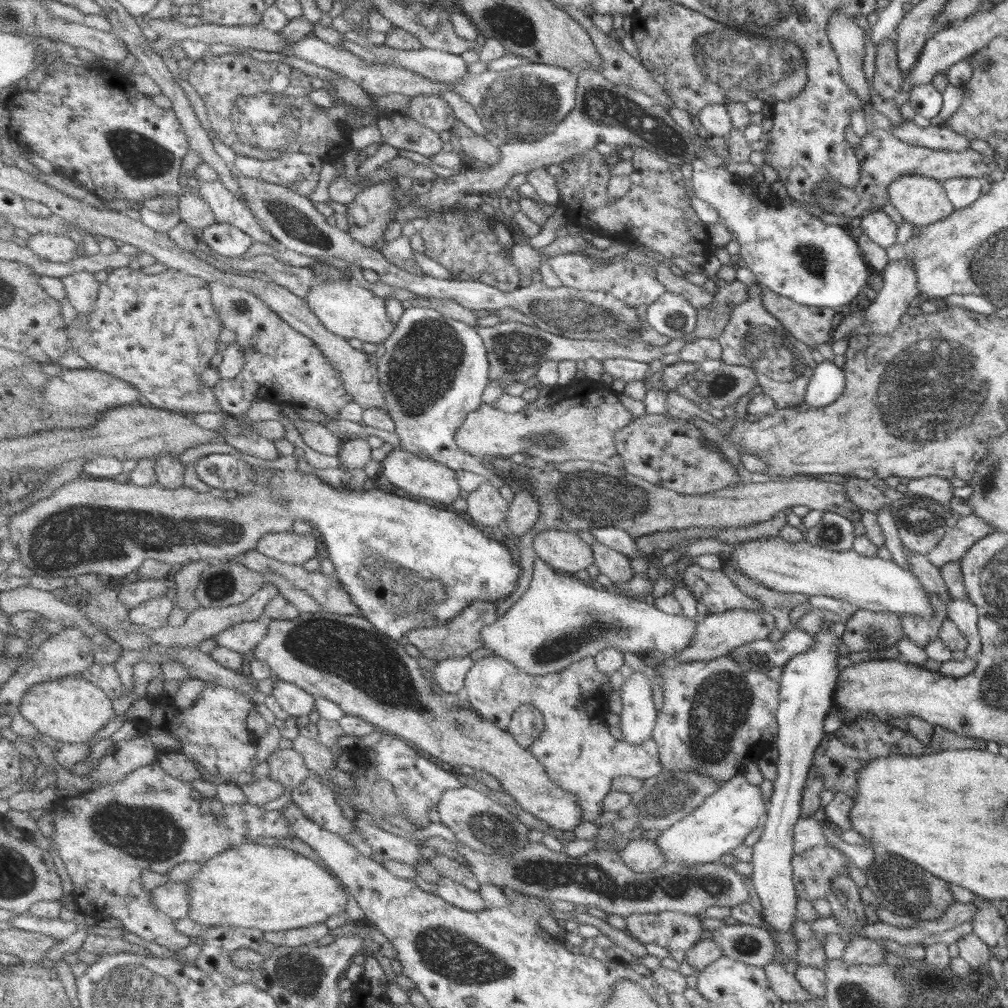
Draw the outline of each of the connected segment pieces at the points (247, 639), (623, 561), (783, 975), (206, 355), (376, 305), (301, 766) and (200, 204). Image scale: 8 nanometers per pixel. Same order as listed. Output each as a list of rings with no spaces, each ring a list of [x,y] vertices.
[[[263,618],[258,621],[246,621],[232,626],[232,628],[220,633],[216,639],[217,646],[224,646],[236,652],[249,654],[268,637],[270,628],[268,628],[269,619]]]
[[[596,540],[593,544],[596,562],[600,572],[608,576],[613,584],[629,583],[634,576],[632,559],[615,548],[606,546],[606,543]]]
[[[778,960],[765,965],[763,969],[769,986],[782,999],[782,1002],[803,1003],[815,997],[800,986],[793,973],[786,970],[786,966]]]
[[[118,267],[112,269],[107,281],[104,281],[101,286],[101,293],[97,300],[97,307],[91,314],[89,321],[86,322],[79,316],[70,327],[70,340],[73,349],[88,362],[88,367],[98,369],[114,376],[119,376],[125,381],[131,382],[142,392],[143,396],[152,403],[152,406],[160,409],[170,410],[172,412],[178,412],[183,414],[190,414],[192,416],[198,413],[206,412],[223,412],[223,406],[221,400],[216,396],[216,392],[212,388],[208,388],[204,382],[202,382],[202,374],[211,367],[210,362],[212,358],[218,354],[218,346],[220,346],[220,334],[222,334],[222,328],[225,327],[225,322],[221,319],[221,314],[217,311],[213,299],[213,290],[211,283],[206,279],[200,278],[198,275],[188,274],[183,270],[168,269],[159,274],[144,274],[144,272],[132,270],[130,267]]]
[[[350,279],[327,280],[322,284],[314,284],[313,291],[306,300],[330,330],[347,339],[358,338],[376,345],[385,344],[397,329],[397,324],[389,314],[386,300]]]
[[[279,748],[268,760],[270,776],[282,781],[292,792],[302,786],[312,776],[311,768],[306,762],[304,755],[295,748]]]
[[[200,194],[181,196],[180,218],[195,230],[204,230],[219,222],[210,203]]]

